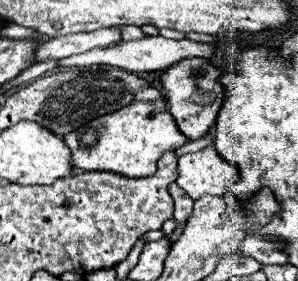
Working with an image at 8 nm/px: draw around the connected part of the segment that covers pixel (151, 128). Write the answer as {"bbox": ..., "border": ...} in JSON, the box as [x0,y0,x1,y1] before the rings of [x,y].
{"bbox":[64,97,186,177],"border":[[[160,97],[156,101],[134,101],[118,111],[96,117],[84,127],[68,133],[64,141],[72,151],[72,165],[78,169],[114,171],[128,177],[150,177],[158,169],[158,159],[164,153],[182,147],[186,137],[176,127],[176,121],[168,111],[168,99]]]}

